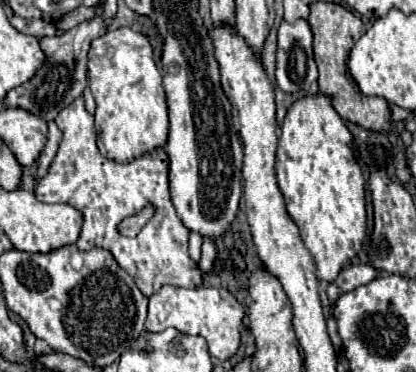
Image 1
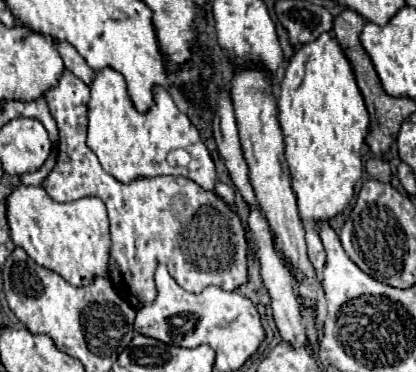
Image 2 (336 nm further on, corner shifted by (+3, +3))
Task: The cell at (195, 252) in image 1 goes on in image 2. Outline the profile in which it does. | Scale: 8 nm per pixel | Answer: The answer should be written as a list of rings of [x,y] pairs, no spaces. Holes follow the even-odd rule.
[[[112,68],[96,72],[88,102],[88,148],[98,156],[102,168],[120,182],[140,176],[176,174],[194,180],[204,190],[214,190],[214,162],[202,144],[198,130],[182,114],[168,90],[154,86],[154,104],[148,112],[138,112],[126,92],[124,76]]]

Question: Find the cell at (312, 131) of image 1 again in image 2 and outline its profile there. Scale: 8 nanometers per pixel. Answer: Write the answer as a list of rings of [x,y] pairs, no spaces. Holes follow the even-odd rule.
[[[330,34],[320,36],[312,44],[304,44],[292,56],[284,80],[278,92],[278,118],[286,142],[286,160],[292,176],[292,190],[298,198],[298,210],[302,222],[328,222],[334,216],[342,214],[352,196],[354,186],[362,176],[362,142],[368,132],[368,110],[364,106],[362,94],[356,86],[350,62],[342,54],[340,46]]]

